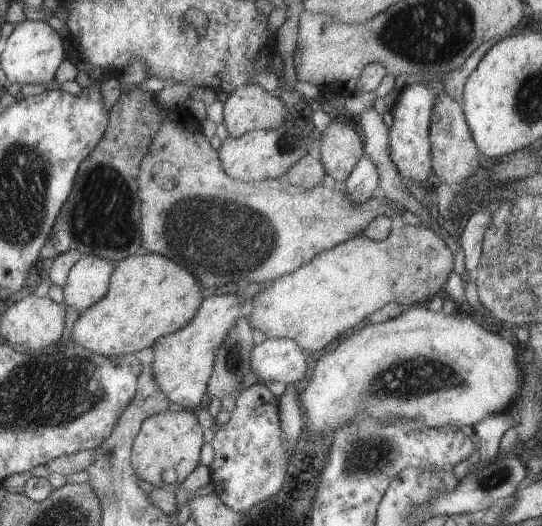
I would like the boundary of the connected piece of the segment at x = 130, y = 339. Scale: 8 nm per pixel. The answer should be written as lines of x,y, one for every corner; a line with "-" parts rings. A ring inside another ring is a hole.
140,251
114,263
105,297
79,313
69,339
73,339
73,345
77,343
79,347
103,357
125,356
143,347
152,347
159,337
183,329
191,321
203,301
203,289
191,271
175,261
157,253

